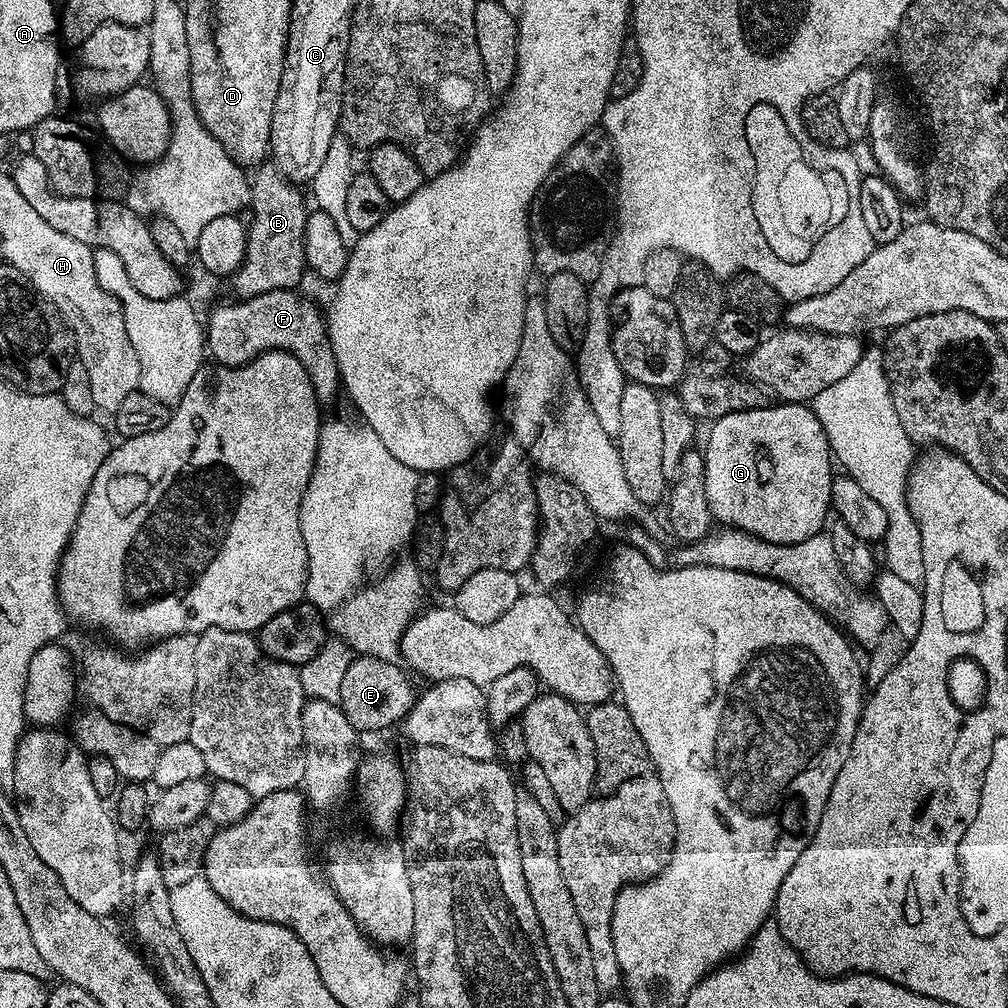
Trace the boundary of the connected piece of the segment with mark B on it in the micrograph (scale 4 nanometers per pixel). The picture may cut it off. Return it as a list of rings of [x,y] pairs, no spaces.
[[[260,166],[255,169],[250,180],[252,198],[250,201],[250,213],[252,212],[252,224],[247,225],[248,241],[246,242],[246,254],[238,271],[232,273],[230,283],[237,293],[237,297],[257,296],[266,294],[270,290],[292,290],[297,287],[303,276],[306,276],[304,262],[304,245],[308,231],[308,217],[310,208],[304,205],[304,196],[297,185],[291,184],[287,178],[276,169],[275,166]]]

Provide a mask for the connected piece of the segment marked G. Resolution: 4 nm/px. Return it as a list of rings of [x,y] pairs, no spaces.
[[[776,402],[766,408],[735,412],[718,418],[711,428],[702,455],[704,490],[713,521],[779,544],[806,542],[806,538],[825,531],[832,508],[834,457],[826,430],[807,403]]]

